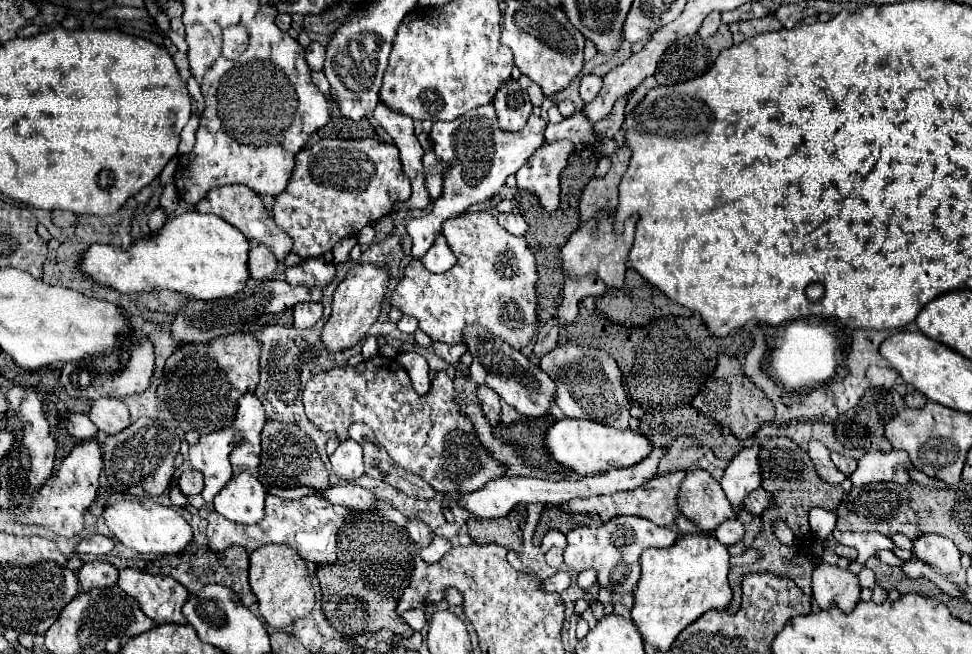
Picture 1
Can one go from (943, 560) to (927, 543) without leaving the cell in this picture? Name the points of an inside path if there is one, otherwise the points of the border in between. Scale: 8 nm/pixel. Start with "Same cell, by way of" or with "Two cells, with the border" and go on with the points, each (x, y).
Same cell, by way of (934, 552)

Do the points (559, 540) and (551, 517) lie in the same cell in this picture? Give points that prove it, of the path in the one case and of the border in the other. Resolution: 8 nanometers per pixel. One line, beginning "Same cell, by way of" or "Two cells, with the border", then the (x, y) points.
Two cells, with the border (540, 547), (542, 545), (542, 540), (544, 539), (544, 536), (550, 530), (559, 530), (560, 532), (562, 532), (562, 534), (566, 535)

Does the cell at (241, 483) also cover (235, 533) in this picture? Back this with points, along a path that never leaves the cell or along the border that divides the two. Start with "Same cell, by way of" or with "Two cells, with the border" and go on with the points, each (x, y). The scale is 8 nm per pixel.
Two cells, with the border (216, 512), (224, 516), (224, 518), (227, 518), (232, 522), (237, 522), (238, 524), (257, 524), (265, 516), (265, 499), (267, 493)

